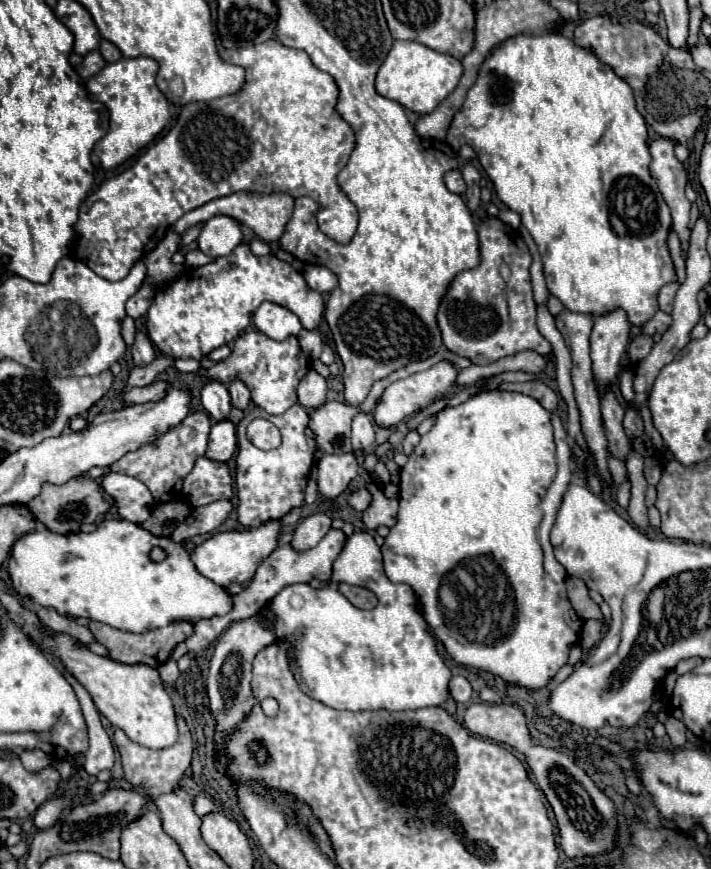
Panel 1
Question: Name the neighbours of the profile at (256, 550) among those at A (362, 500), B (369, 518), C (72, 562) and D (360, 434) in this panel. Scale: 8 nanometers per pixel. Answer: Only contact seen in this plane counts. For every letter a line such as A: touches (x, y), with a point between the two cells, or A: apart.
A: apart
B: apart
C: touches (203, 575)
D: apart

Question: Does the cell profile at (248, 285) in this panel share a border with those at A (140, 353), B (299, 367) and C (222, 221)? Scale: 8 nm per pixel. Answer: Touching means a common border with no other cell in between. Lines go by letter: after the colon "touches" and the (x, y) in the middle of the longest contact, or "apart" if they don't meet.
A: touches (150, 341)
B: touches (242, 332)
C: touches (227, 253)

